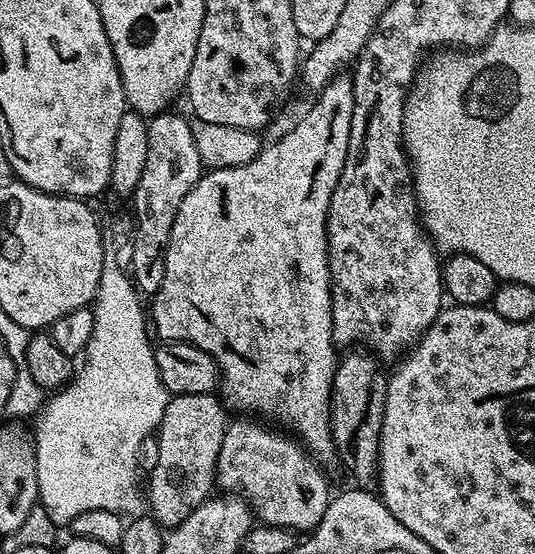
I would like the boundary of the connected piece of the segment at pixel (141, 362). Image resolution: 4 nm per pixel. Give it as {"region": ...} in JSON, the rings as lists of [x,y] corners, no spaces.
{"region":[[[126,212],[114,217],[108,224],[107,222],[101,229],[103,234],[103,258],[102,258],[102,274],[99,275],[98,290],[95,291],[95,298],[91,305],[94,314],[94,326],[91,327],[90,342],[87,343],[82,356],[84,364],[79,365],[77,374],[68,381],[68,383],[60,391],[53,393],[41,407],[36,422],[36,432],[34,428],[35,446],[35,469],[38,473],[39,494],[37,496],[40,508],[44,510],[49,520],[62,527],[68,526],[73,519],[80,514],[94,510],[102,509],[112,511],[126,518],[143,516],[146,512],[146,500],[136,489],[136,479],[140,476],[140,447],[144,444],[144,439],[151,437],[153,433],[159,429],[162,422],[162,414],[166,414],[166,406],[168,405],[170,394],[166,390],[166,386],[162,382],[162,378],[158,374],[158,362],[156,361],[156,350],[153,341],[148,341],[148,332],[150,336],[150,324],[146,319],[146,304],[143,304],[141,293],[138,291],[129,273],[125,270],[131,265],[131,257],[134,254],[134,242],[136,241],[136,224],[135,217]]]}

